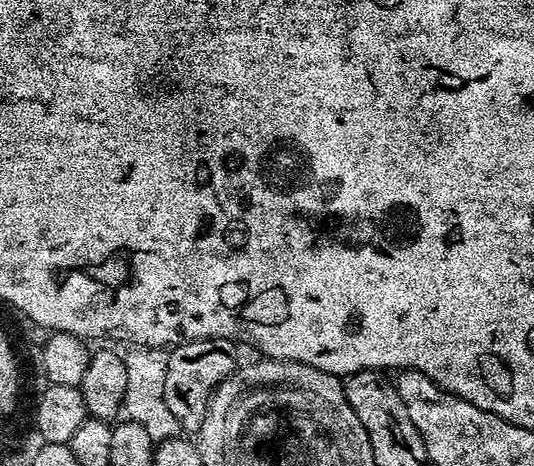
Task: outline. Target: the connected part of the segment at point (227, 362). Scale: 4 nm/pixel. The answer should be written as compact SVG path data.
M207 338L206 340L194 340L182 342L179 346L173 346L168 350L168 363L166 364L166 408L174 412L174 420L180 422L185 431L199 431L204 423L204 414L208 411L208 399L212 391L220 385L224 379L236 373L237 343L227 342L224 338Z

